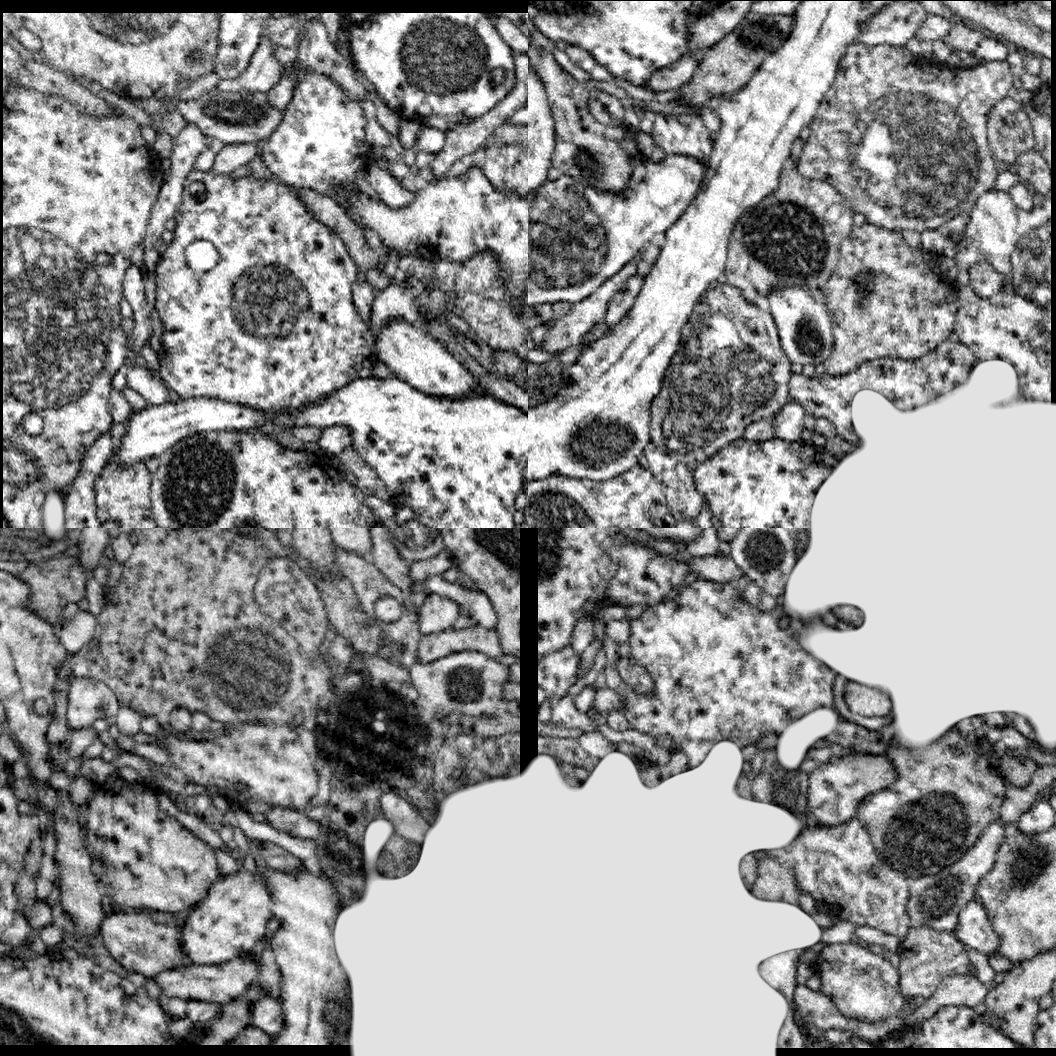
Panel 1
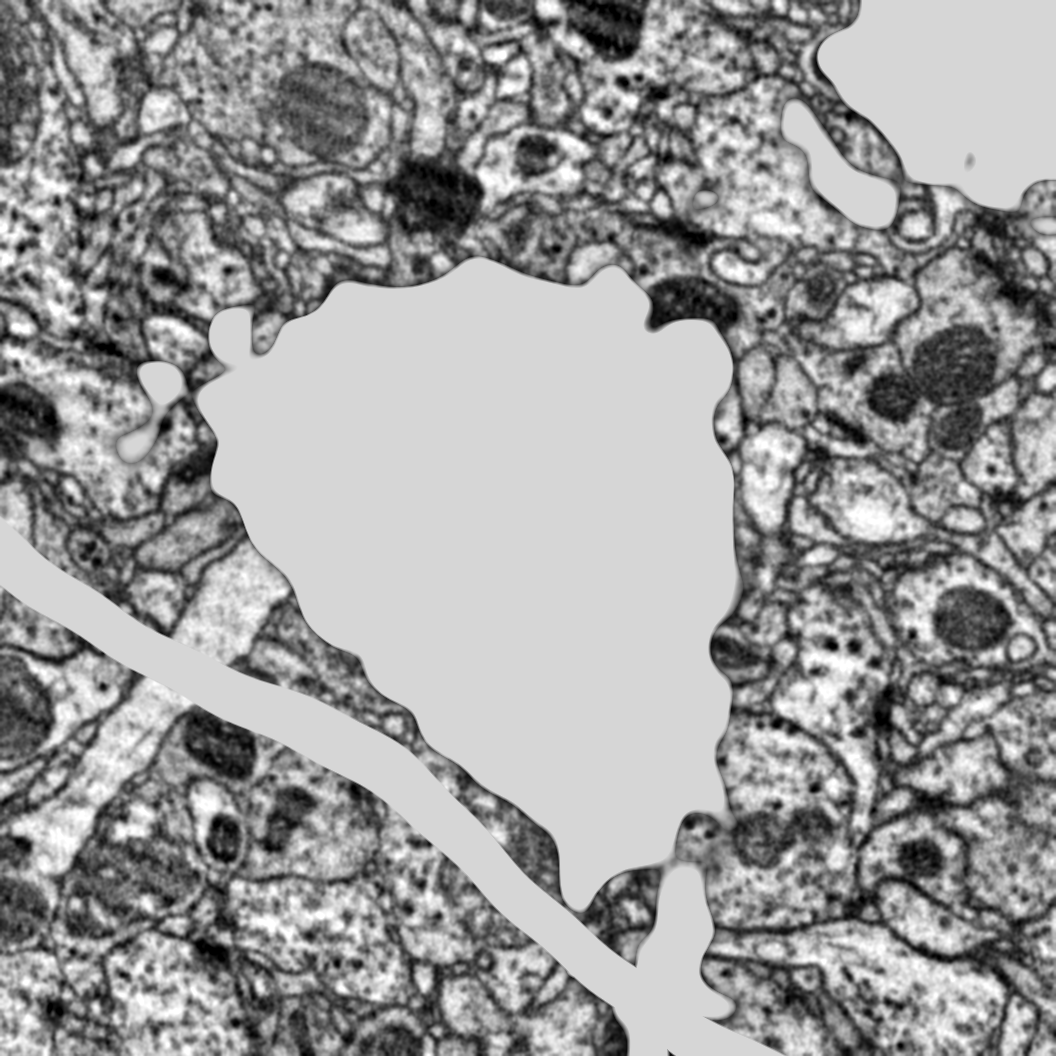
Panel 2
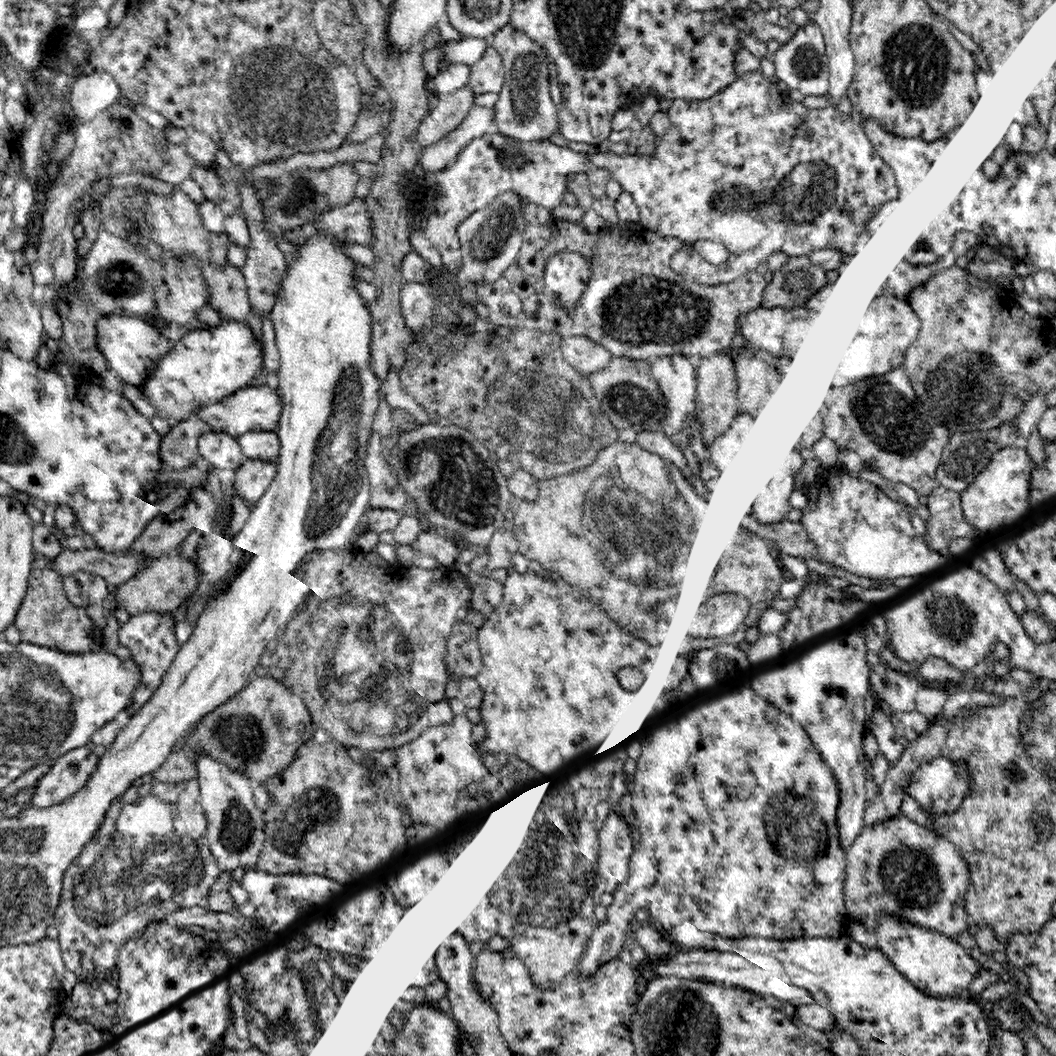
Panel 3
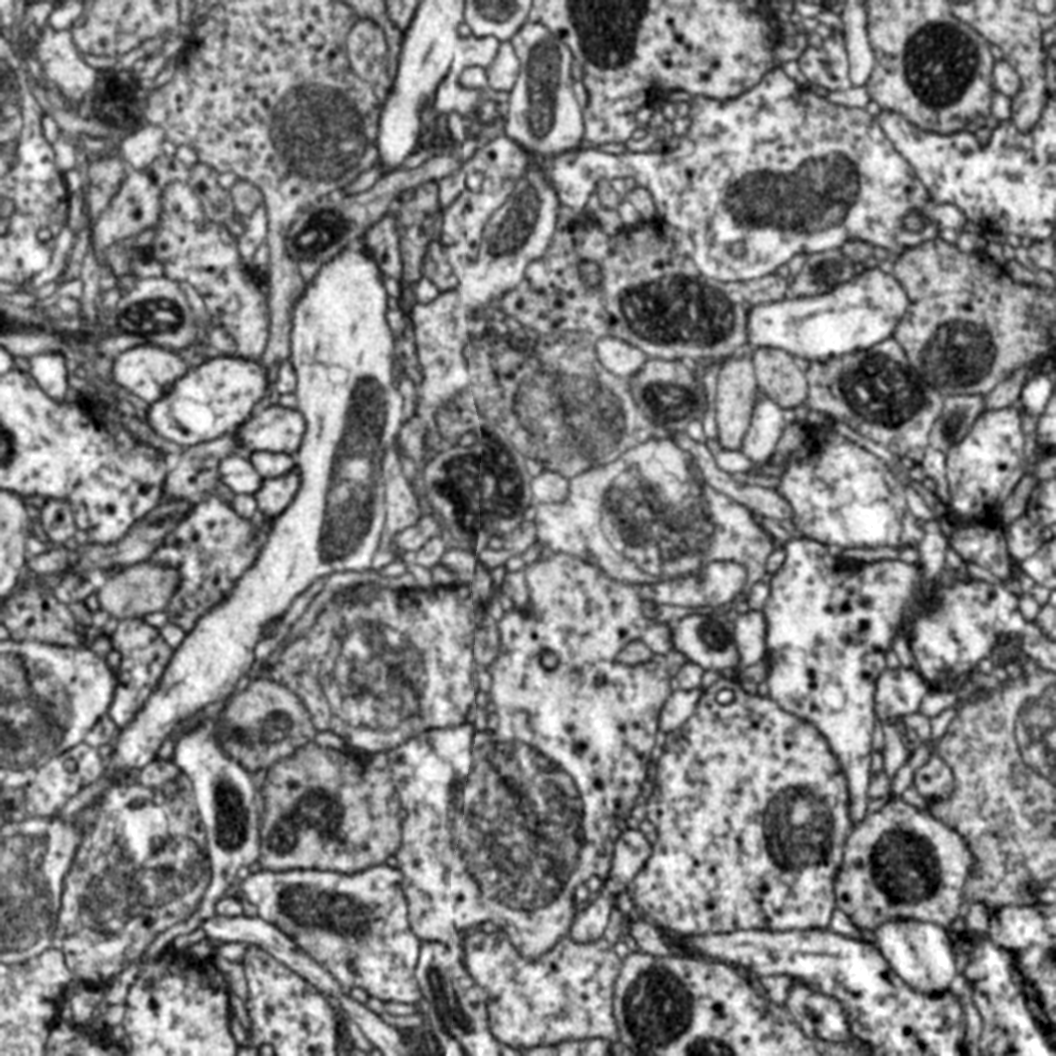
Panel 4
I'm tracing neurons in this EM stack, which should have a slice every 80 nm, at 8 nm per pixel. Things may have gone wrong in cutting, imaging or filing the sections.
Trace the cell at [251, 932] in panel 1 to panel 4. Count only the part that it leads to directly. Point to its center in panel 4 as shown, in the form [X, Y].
[213, 400]

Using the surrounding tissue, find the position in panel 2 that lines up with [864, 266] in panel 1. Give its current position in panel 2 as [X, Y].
[290, 784]

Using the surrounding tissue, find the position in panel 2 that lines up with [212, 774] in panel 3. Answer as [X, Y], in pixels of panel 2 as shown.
[196, 777]

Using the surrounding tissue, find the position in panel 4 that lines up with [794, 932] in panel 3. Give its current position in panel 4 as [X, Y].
[789, 925]

